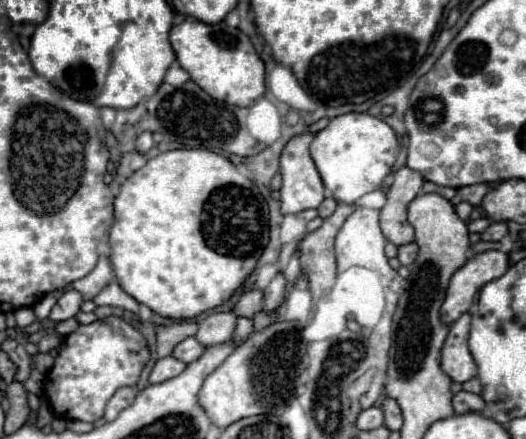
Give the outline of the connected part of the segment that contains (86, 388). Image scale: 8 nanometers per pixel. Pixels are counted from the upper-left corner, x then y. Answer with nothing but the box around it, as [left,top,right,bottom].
[44,315,148,423]

